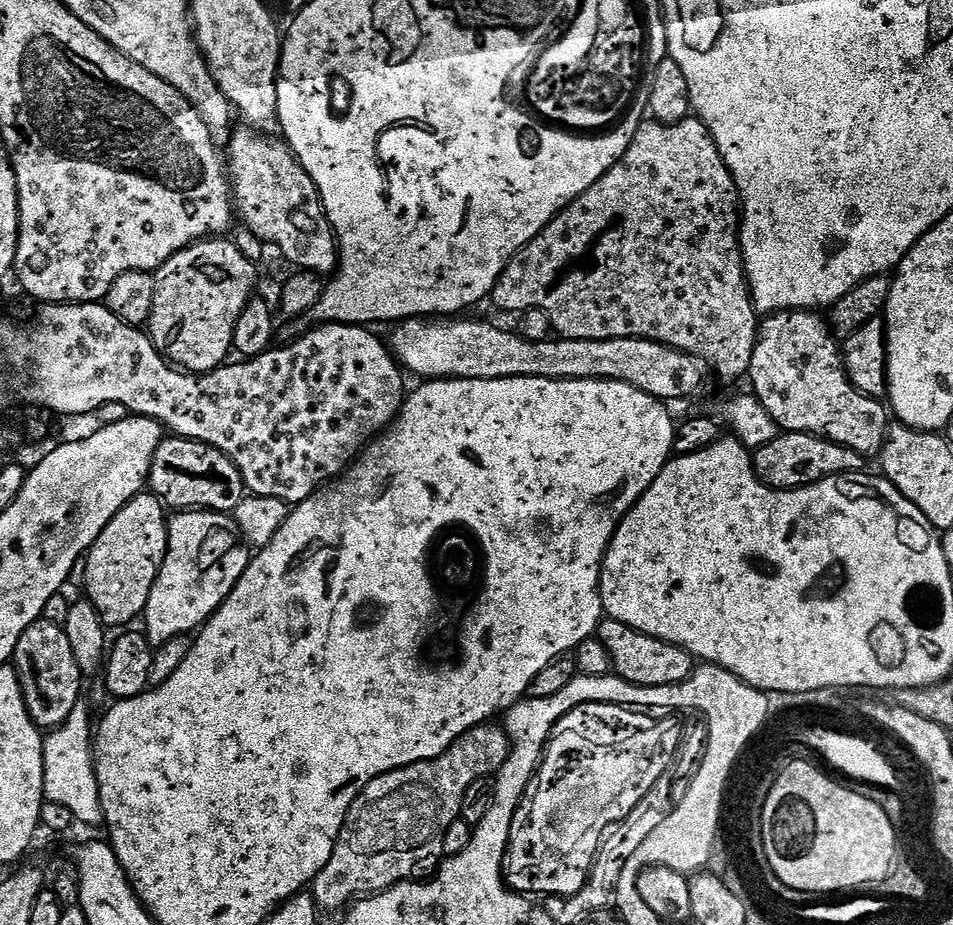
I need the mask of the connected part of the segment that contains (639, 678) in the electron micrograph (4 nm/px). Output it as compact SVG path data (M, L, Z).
M601 619L595 639L606 646L606 654L612 659L612 672L634 686L674 686L687 680L694 671L694 658L682 646L662 642L617 620Z

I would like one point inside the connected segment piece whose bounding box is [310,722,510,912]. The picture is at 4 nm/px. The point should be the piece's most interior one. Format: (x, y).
(398, 821)

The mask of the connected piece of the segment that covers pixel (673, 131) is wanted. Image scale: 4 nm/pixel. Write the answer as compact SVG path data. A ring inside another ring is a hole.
M689 118L677 124L659 124L657 120L645 119L638 126L623 158L605 176L598 178L598 182L594 182L590 190L583 192L577 200L569 200L567 206L508 261L503 274L492 288L491 303L496 303L502 311L512 312L511 314L525 312L528 308L546 310L555 335L565 340L653 340L666 345L667 348L677 348L679 352L696 357L709 369L712 367L724 380L747 377L758 335L758 313L752 305L752 293L748 290L744 259L740 253L741 215L736 183L706 125L698 118Z

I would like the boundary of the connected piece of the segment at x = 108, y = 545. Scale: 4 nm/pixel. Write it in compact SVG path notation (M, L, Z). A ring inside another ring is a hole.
M151 494L135 496L133 500L126 502L126 506L122 506L122 510L118 510L118 514L114 514L112 521L102 530L102 534L98 534L95 544L88 549L82 564L84 588L88 591L85 592L86 598L98 610L104 625L128 624L135 616L136 619L143 617L144 607L150 598L150 590L166 558L168 521L166 509L157 496Z

